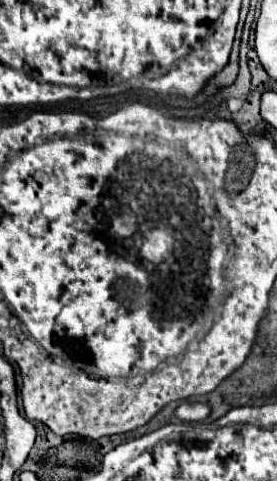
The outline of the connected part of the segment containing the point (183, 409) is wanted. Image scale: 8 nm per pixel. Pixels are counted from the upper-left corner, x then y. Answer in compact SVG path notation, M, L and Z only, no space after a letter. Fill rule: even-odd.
M180 403L180 405L176 407L176 411L174 411L174 415L176 415L180 421L188 421L188 423L192 423L192 421L202 421L202 419L208 417L208 413L210 413L210 409L208 409L208 405L204 405L204 403Z

